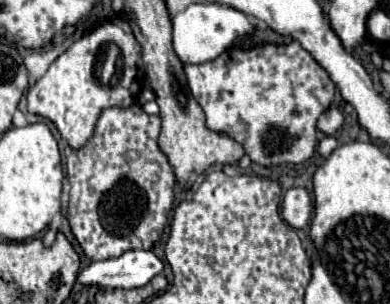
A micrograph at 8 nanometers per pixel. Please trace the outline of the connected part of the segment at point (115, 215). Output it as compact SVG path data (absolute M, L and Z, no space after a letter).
M137 103L127 109L111 107L101 113L93 137L65 159L67 179L71 183L69 225L87 259L105 261L121 257L131 249L153 249L155 245L159 245L165 223L175 205L175 175L171 165L167 163L167 157L157 145L159 127L159 115L147 115L139 109Z

